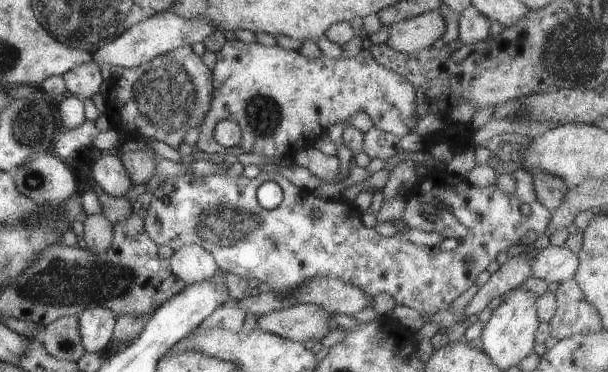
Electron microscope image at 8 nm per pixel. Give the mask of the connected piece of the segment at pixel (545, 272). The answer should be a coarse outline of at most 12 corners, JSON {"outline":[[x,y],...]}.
{"outline":[[564,247],[536,250],[531,277],[562,283],[576,273],[579,257]]}

